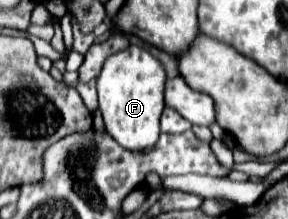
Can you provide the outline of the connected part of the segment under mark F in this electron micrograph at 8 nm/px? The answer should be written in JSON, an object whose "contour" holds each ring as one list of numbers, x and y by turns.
{"contour":[[130,45,110,55,98,75,98,105,108,133,128,151,144,151,156,145,160,135,160,115,164,109,166,71,150,51]]}

